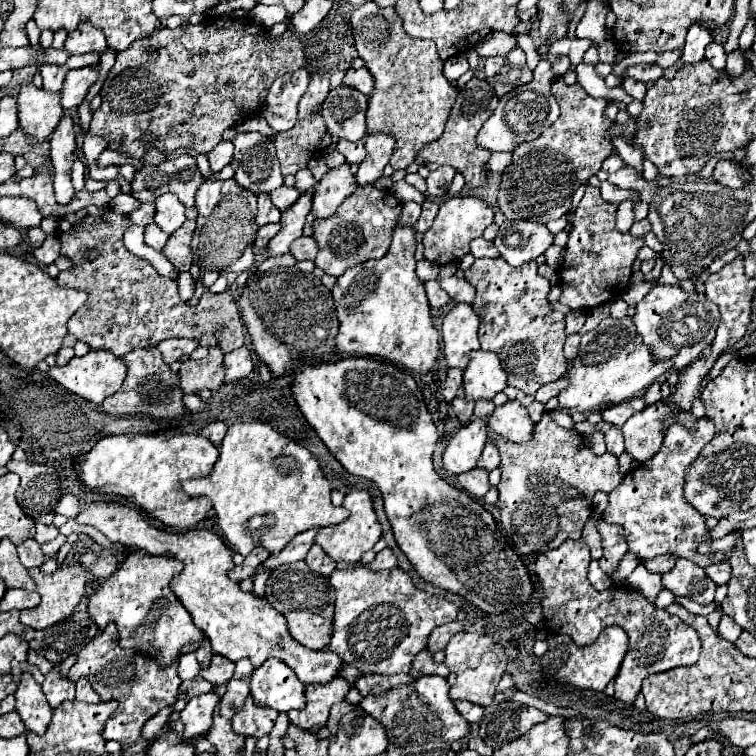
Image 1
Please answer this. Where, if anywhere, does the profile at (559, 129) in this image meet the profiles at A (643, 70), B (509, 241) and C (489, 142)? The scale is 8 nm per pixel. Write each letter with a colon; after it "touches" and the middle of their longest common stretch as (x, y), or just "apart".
A: apart
B: touches (528, 220)
C: touches (551, 124)

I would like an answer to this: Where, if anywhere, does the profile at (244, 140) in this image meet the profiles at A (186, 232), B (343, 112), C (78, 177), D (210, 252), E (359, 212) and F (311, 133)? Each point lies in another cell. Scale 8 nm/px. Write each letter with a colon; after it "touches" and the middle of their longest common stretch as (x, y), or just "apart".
A: apart
B: apart
C: apart
D: touches (244, 187)
E: apart
F: touches (277, 158)

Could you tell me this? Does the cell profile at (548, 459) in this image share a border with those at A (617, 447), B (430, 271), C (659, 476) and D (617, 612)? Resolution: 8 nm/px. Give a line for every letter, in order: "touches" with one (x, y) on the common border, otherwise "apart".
A: touches (612, 453)
B: apart
C: touches (618, 485)
D: touches (559, 546)

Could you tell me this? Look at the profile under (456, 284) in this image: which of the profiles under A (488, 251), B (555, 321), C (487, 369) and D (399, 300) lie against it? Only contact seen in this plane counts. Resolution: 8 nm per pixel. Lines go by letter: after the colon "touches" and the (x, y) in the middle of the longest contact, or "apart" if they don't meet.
A: apart
B: touches (474, 288)
C: apart
D: apart

